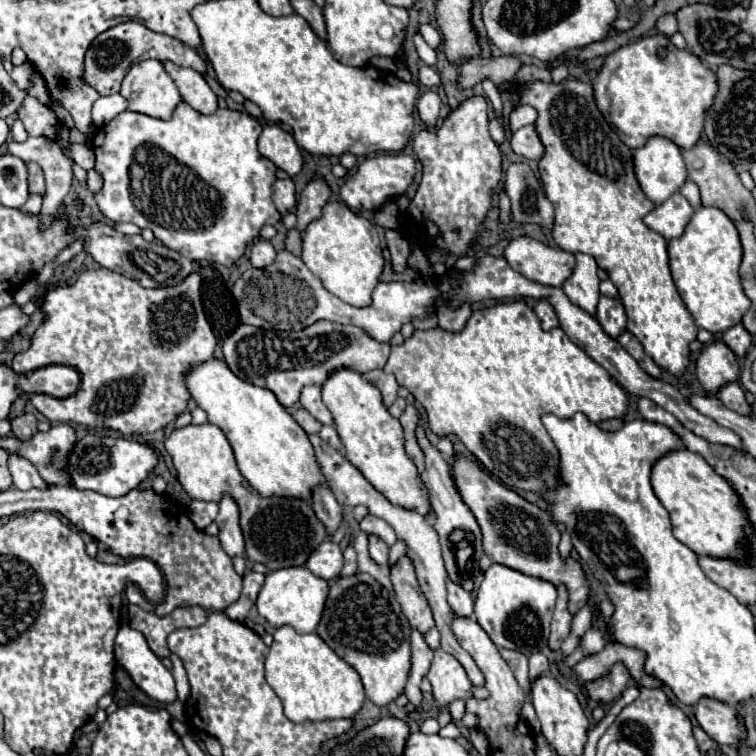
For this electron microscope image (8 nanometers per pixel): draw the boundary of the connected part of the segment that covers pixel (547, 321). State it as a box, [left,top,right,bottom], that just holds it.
[534,299,558,331]

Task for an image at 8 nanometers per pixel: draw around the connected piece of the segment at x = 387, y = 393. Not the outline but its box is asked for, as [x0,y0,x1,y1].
[364,369,398,407]

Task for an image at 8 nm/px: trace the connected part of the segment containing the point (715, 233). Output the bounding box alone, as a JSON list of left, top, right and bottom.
[668,207,750,333]

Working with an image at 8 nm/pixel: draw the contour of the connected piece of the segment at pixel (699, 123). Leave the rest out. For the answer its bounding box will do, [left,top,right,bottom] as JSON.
[592,33,718,149]

